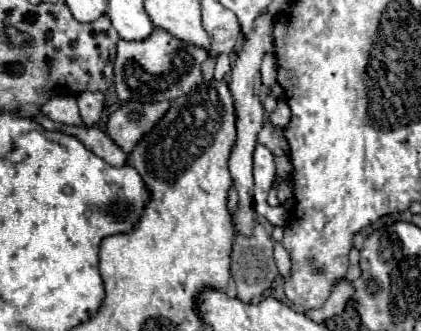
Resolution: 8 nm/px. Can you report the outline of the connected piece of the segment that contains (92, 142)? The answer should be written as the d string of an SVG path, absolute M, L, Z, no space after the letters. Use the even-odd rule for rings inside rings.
M38 114L32 118L35 122L47 130L53 130L53 132L63 132L63 134L69 134L69 136L75 136L77 140L81 140L93 154L97 154L99 158L103 158L107 164L111 166L123 166L125 160L127 160L127 154L121 152L113 142L111 138L99 130L99 128L87 128L87 126L65 126L65 124L55 124L51 122L49 118L45 118L43 114Z

